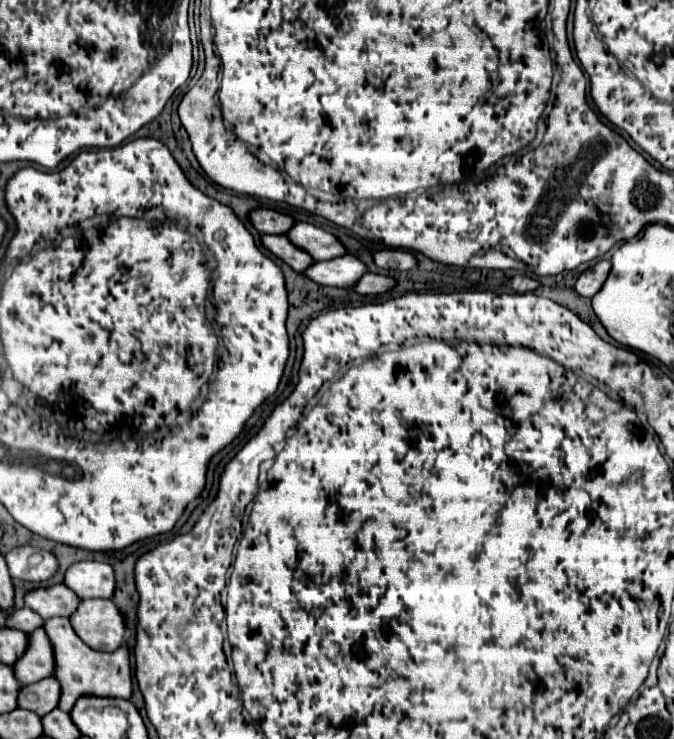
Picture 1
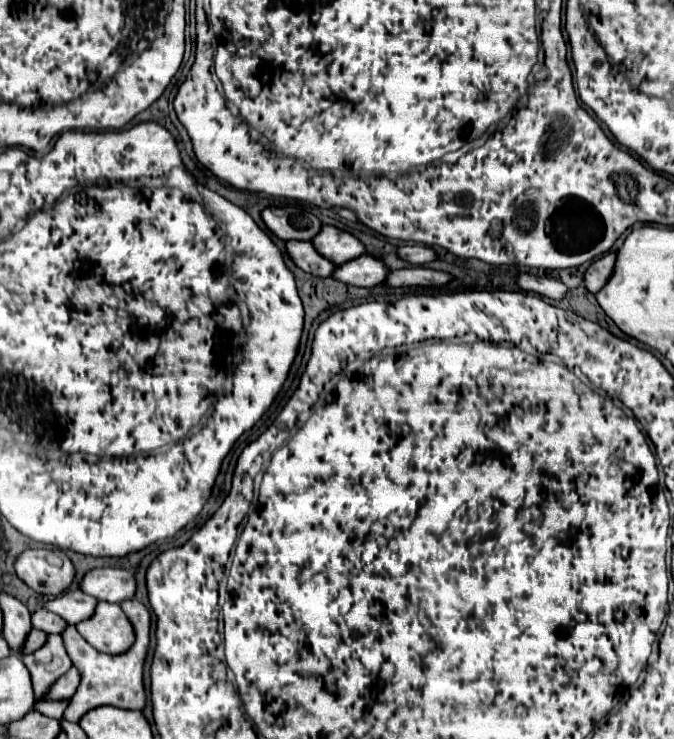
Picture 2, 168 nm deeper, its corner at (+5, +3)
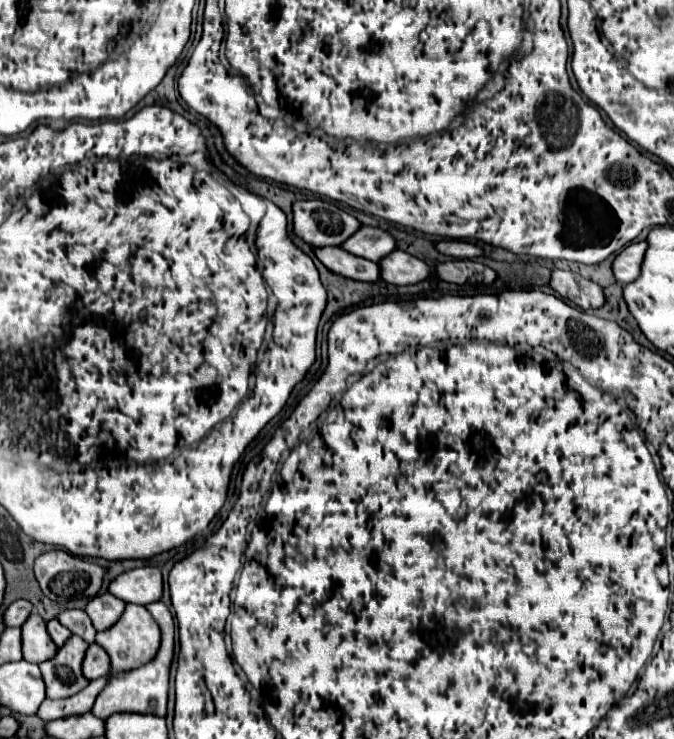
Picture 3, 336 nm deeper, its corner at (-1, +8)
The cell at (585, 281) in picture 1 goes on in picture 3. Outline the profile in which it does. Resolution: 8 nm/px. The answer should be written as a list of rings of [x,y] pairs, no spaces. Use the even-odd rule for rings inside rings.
[[[634,242],[628,248],[624,248],[616,260],[614,260],[614,276],[618,278],[618,282],[622,282],[622,286],[634,282],[640,276],[640,266],[646,254],[648,242]]]

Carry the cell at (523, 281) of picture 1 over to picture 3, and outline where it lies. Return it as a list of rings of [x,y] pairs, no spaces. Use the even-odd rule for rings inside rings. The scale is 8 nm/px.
[[[554,270],[550,284],[564,300],[576,304],[582,310],[598,310],[606,304],[604,288],[592,280],[582,278],[576,272]]]

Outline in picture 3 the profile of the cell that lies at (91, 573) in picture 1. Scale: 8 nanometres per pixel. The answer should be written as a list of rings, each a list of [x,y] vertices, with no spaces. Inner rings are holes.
[[[152,566],[124,572],[110,584],[110,592],[130,604],[158,602],[162,598],[162,572]]]

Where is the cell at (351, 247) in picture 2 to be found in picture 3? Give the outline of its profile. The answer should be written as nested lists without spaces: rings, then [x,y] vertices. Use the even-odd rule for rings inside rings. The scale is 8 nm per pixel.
[[[364,226],[364,230],[358,230],[358,234],[354,234],[354,238],[350,238],[350,242],[346,242],[344,250],[350,250],[356,256],[376,262],[396,250],[396,240],[390,232],[386,232],[382,228]]]

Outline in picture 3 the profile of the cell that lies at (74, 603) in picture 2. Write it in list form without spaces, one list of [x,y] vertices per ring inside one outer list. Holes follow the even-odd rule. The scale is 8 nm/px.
[[[104,592],[86,604],[86,612],[98,632],[112,628],[120,620],[124,608],[126,608],[126,602],[116,598],[110,592]]]

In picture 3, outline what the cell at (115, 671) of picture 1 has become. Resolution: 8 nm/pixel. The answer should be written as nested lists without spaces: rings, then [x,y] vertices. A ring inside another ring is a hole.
[[[154,602],[146,606],[150,614],[158,620],[160,630],[162,630],[162,646],[158,654],[154,656],[152,662],[138,670],[130,670],[126,674],[118,674],[116,678],[110,680],[110,684],[100,692],[100,696],[94,702],[92,712],[98,714],[98,718],[106,720],[108,716],[116,712],[136,712],[136,714],[154,714],[154,716],[166,716],[168,708],[168,680],[170,680],[170,666],[174,658],[174,634],[176,634],[176,624],[174,618],[164,602]]]

